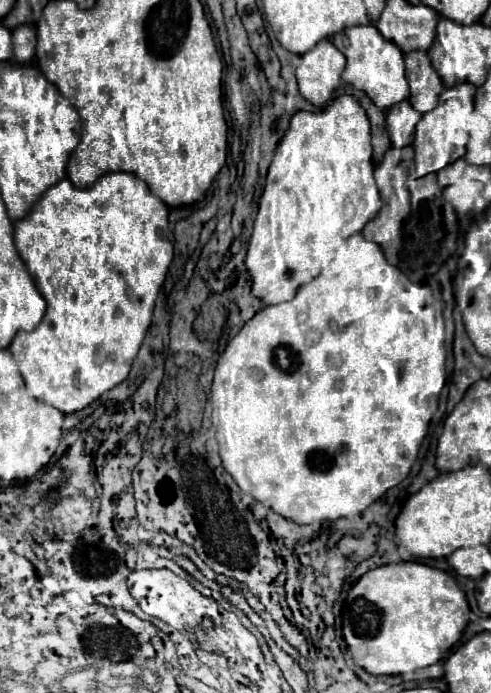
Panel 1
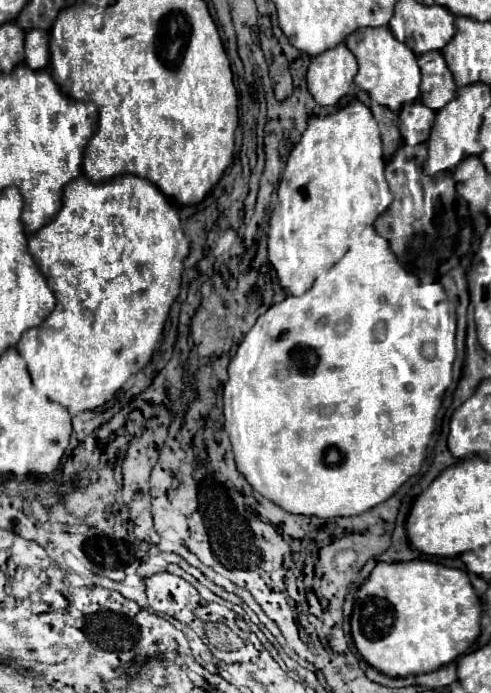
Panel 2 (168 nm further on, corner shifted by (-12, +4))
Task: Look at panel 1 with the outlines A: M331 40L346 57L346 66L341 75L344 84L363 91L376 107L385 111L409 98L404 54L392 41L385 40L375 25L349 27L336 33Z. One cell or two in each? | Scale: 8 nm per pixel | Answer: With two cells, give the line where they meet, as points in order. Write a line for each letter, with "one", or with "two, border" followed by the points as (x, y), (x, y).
A: one

